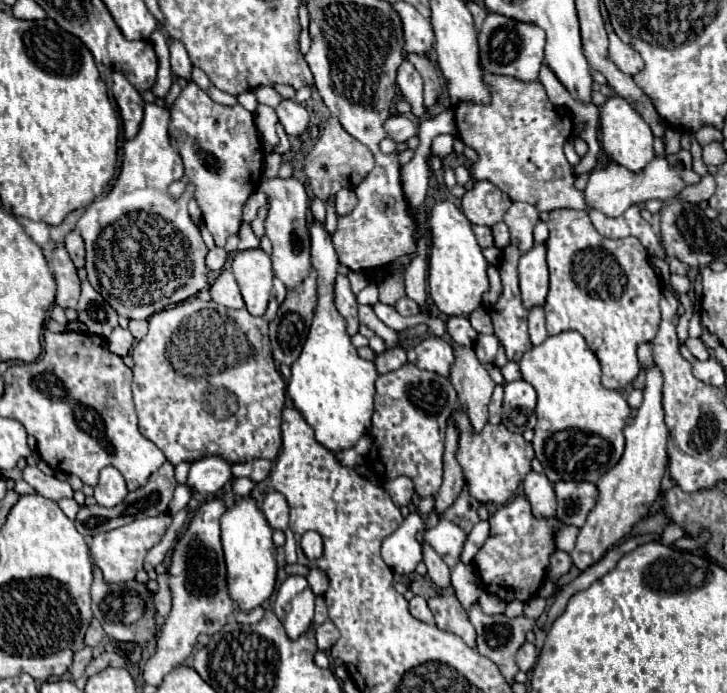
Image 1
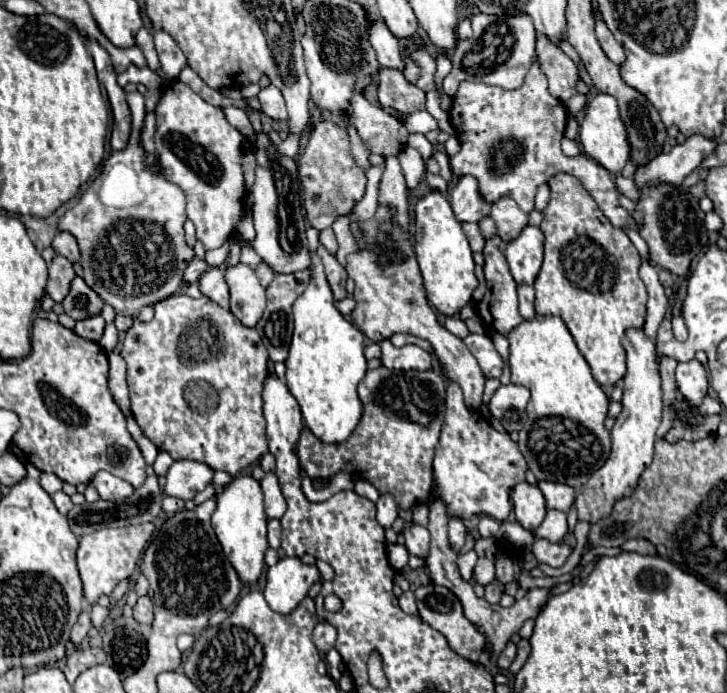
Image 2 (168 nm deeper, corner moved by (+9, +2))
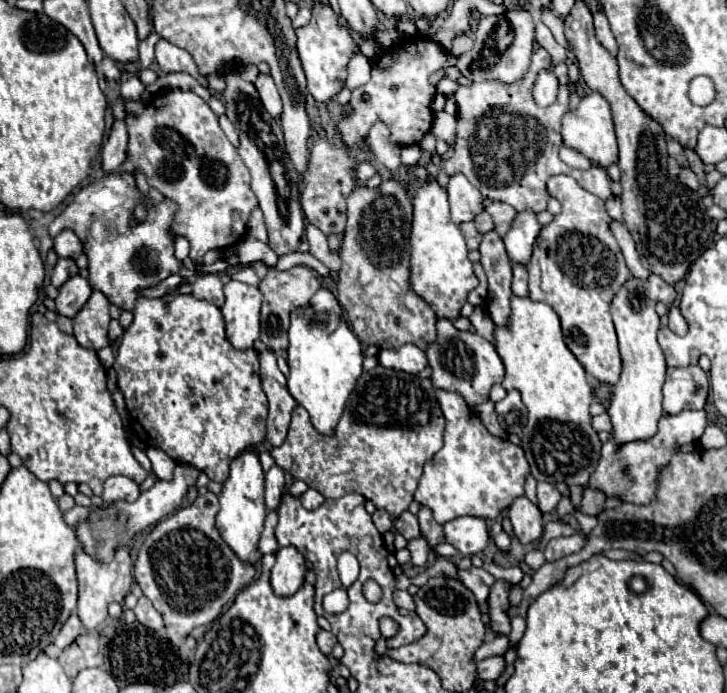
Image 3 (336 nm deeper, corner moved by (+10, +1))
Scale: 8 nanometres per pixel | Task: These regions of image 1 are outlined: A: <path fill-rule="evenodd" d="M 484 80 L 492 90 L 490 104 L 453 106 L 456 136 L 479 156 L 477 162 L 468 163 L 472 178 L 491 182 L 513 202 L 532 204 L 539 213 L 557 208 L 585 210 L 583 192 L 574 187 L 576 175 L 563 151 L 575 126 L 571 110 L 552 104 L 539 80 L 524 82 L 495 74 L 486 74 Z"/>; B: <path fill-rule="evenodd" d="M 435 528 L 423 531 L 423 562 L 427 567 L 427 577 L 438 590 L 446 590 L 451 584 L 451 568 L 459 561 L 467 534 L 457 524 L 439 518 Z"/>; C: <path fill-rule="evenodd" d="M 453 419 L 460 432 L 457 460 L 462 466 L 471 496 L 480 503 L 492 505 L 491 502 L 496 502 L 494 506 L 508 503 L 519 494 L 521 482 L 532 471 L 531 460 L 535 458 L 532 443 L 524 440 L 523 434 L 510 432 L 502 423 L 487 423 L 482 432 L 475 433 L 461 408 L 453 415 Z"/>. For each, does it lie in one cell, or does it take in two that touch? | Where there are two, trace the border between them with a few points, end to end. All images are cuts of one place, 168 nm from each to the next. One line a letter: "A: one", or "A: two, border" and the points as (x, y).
A: one
B: two, border (424, 543), (427, 543), (450, 569)
C: one

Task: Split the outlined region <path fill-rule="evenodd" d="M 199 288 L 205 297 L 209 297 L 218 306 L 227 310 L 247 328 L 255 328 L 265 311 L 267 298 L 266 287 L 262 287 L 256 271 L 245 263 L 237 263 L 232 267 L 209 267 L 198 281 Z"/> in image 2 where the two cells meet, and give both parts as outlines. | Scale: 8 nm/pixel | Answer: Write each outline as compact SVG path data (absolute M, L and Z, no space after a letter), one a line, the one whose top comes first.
M245 263L224 268L230 291L230 311L243 326L255 328L265 311L266 287L262 287L256 271Z
M209 267L203 272L198 281L199 288L205 297L209 297L218 306L227 310L230 309L230 291L225 281L224 268Z

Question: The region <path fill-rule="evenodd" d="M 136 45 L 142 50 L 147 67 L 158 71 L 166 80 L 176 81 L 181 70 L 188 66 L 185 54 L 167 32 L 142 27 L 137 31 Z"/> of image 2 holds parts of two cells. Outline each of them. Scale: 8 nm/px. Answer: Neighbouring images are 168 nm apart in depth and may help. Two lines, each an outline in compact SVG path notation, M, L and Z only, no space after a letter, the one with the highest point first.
M142 27L137 31L136 45L142 50L147 61L147 67L151 70L158 71L160 69L160 61L155 51L153 31Z
M153 31L153 35L155 51L160 61L159 73L166 80L176 81L181 70L188 66L187 58L167 32Z

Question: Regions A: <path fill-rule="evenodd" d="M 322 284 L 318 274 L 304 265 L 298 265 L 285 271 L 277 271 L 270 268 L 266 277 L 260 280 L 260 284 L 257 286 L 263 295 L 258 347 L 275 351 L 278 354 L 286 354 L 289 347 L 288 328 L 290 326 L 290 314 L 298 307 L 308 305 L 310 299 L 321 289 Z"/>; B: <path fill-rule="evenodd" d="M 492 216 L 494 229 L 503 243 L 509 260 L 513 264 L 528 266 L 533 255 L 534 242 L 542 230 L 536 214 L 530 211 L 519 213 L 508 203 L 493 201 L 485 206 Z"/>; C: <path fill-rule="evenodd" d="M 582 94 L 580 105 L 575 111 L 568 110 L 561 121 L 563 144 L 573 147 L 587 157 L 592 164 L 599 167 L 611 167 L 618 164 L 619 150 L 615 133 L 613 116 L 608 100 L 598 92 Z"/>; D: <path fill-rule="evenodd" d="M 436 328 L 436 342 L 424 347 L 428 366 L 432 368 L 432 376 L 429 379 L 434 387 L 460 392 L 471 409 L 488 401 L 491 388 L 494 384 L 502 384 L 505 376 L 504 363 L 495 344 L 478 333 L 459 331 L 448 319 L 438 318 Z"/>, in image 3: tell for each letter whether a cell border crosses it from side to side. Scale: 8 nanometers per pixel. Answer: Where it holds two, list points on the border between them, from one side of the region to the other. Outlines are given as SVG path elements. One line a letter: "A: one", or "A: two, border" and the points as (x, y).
A: one
B: two, border (517, 212), (511, 226), (503, 237)
C: one
D: one

